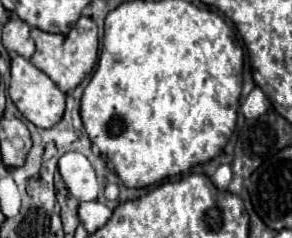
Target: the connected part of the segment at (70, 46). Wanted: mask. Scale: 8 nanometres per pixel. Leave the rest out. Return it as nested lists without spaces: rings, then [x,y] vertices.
[[[80,17],[66,35],[32,29],[32,41],[36,43],[36,53],[30,57],[30,61],[40,71],[44,71],[64,93],[72,91],[94,69],[94,63],[98,59],[98,27],[90,17]]]

